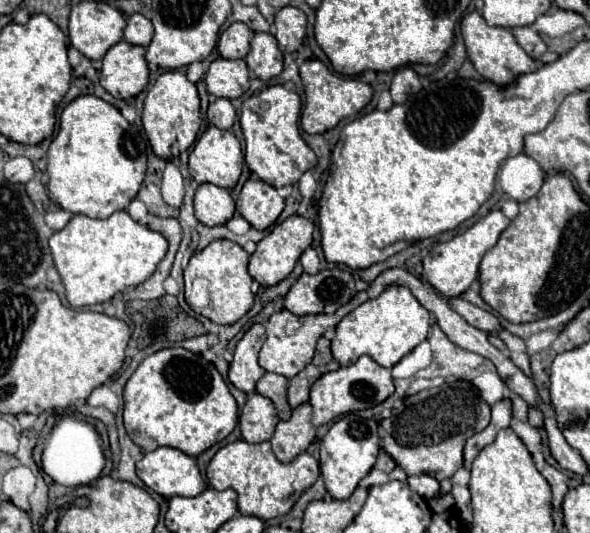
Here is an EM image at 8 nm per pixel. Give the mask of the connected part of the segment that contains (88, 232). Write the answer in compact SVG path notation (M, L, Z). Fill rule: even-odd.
M114 212L110 218L72 216L66 228L50 236L54 266L66 286L66 298L74 308L92 306L110 300L116 292L138 286L148 280L166 254L166 238L140 226L128 212Z

